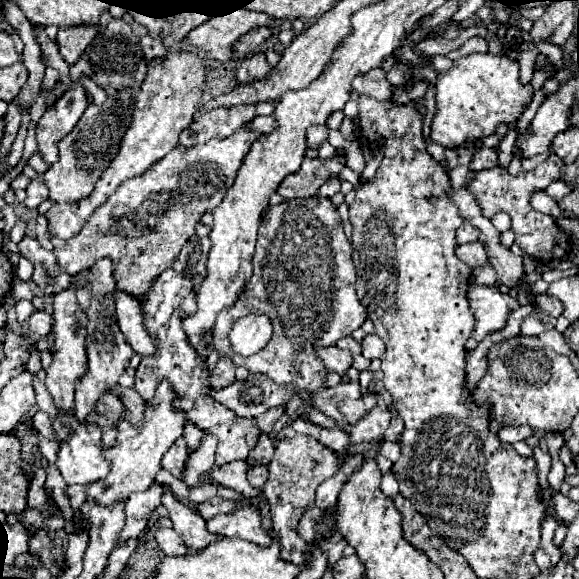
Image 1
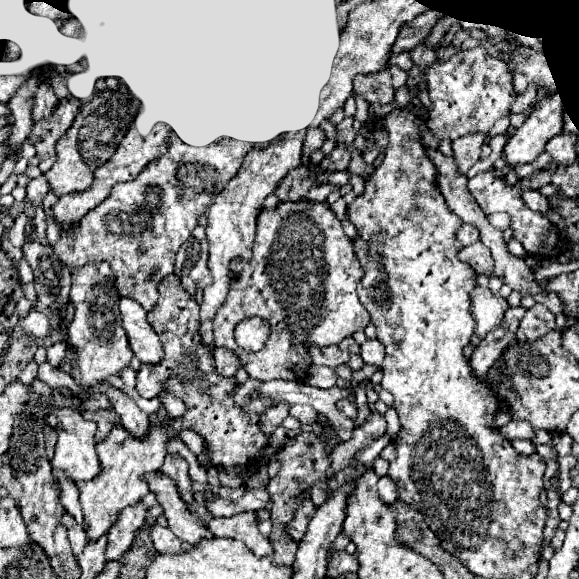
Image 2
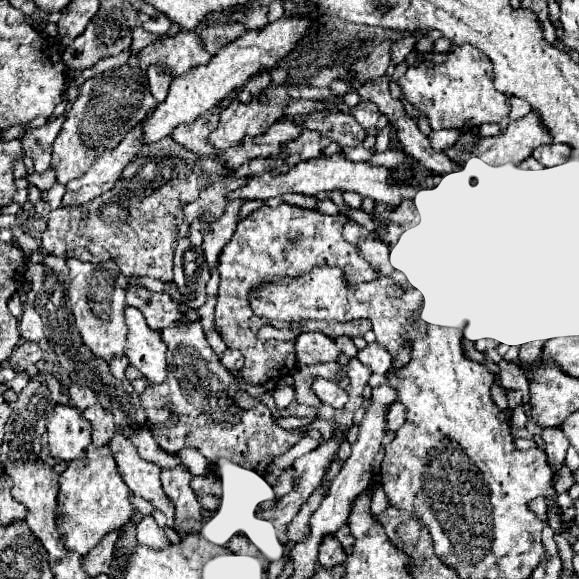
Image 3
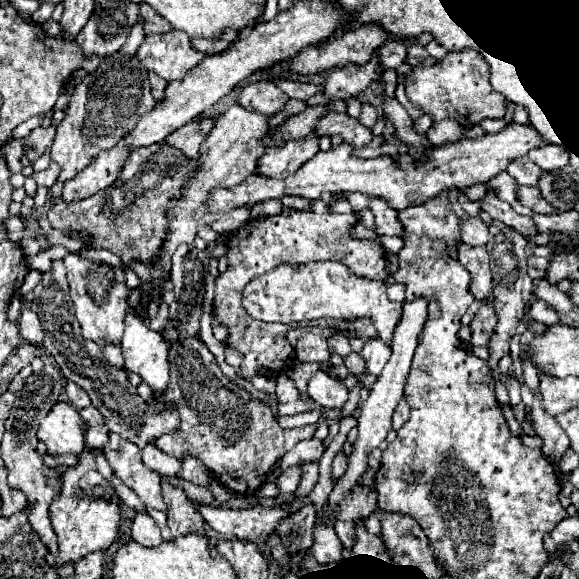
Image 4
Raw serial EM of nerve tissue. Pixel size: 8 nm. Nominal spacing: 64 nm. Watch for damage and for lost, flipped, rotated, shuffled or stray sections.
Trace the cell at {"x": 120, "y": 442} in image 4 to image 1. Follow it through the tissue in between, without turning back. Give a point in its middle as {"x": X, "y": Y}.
{"x": 192, "y": 527}

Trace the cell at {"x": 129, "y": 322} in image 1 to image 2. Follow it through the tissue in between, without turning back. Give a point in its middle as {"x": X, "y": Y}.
{"x": 146, "y": 344}

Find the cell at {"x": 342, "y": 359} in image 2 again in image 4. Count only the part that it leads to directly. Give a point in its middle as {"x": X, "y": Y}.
{"x": 313, "y": 349}

